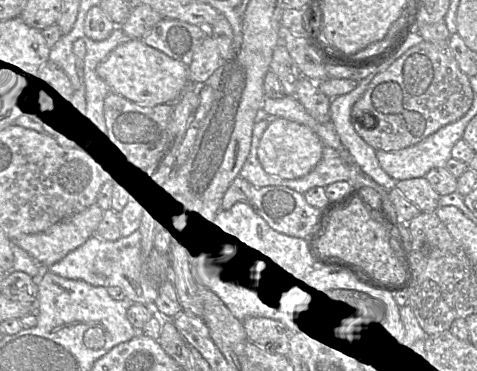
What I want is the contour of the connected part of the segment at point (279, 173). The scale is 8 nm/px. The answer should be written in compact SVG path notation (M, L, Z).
M284 118L270 122L264 131L257 150L258 160L264 171L283 180L306 176L318 164L323 151L320 138L307 126Z

